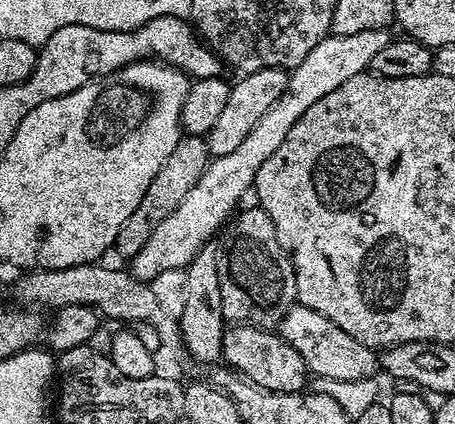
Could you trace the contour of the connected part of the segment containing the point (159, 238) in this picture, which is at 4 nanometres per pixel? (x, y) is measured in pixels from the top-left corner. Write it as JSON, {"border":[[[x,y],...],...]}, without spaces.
{"border":[[[387,29],[360,31],[357,35],[331,33],[321,39],[321,43],[317,43],[317,47],[313,47],[313,51],[309,51],[309,55],[301,59],[299,66],[290,70],[281,99],[277,99],[277,103],[273,103],[273,107],[269,107],[269,111],[261,115],[257,127],[249,131],[245,140],[230,155],[208,160],[207,170],[203,172],[201,179],[197,179],[189,195],[185,195],[185,199],[177,203],[173,215],[165,215],[165,219],[157,223],[157,231],[149,235],[145,247],[141,247],[141,251],[130,258],[130,273],[149,283],[157,275],[161,275],[161,271],[186,269],[187,264],[209,244],[211,236],[232,220],[233,214],[240,208],[239,200],[246,193],[252,192],[261,163],[265,163],[265,159],[269,159],[269,155],[273,155],[277,147],[281,147],[281,142],[285,135],[289,135],[293,123],[297,123],[297,119],[301,119],[301,115],[305,115],[305,111],[309,111],[309,107],[313,107],[317,99],[325,99],[329,91],[337,91],[337,87],[353,79],[353,75],[368,72],[377,51],[381,51],[381,47],[385,47],[392,39],[392,34]]]}

